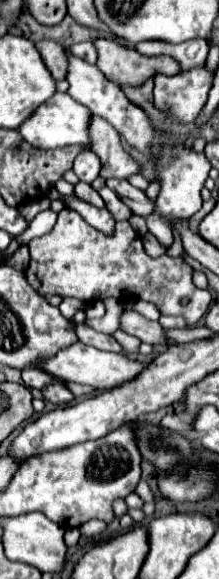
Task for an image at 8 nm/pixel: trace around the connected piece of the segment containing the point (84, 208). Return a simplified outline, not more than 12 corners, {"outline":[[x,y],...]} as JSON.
{"outline":[[56,190],[48,194],[52,200],[66,200],[90,226],[114,234],[116,220],[106,208],[96,208],[76,196],[60,196]]}

